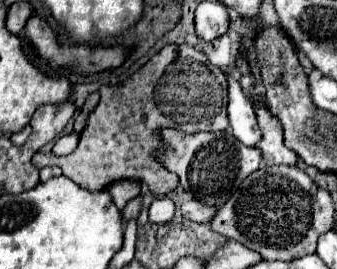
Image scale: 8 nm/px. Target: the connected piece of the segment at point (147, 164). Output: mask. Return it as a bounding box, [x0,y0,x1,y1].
[33,44,229,196]

